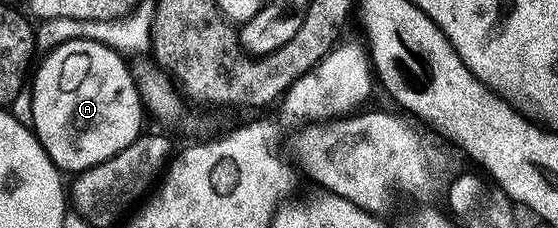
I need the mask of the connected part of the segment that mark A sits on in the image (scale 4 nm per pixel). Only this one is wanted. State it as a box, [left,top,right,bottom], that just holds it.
[29,40,145,173]

